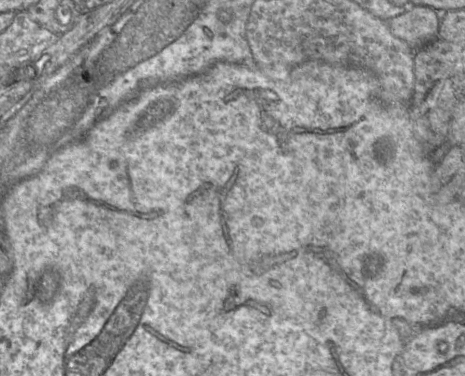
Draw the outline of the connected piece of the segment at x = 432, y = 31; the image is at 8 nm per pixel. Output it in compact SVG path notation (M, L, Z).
M409 5L405 11L388 20L392 34L414 51L433 41L439 30L440 13L426 6Z

